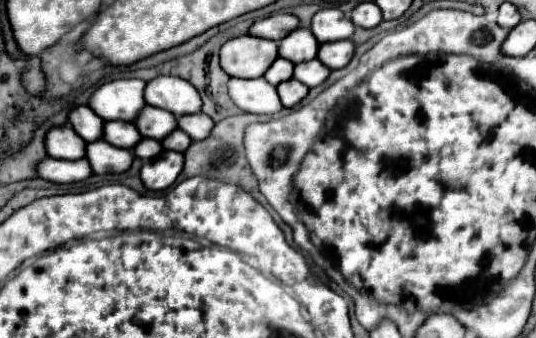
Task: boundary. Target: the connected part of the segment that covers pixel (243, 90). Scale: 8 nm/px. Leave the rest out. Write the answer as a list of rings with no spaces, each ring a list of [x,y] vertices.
[[[231,78],[229,96],[237,106],[241,106],[243,112],[251,114],[275,114],[283,108],[277,88],[269,86],[265,78],[253,78],[253,80]]]

